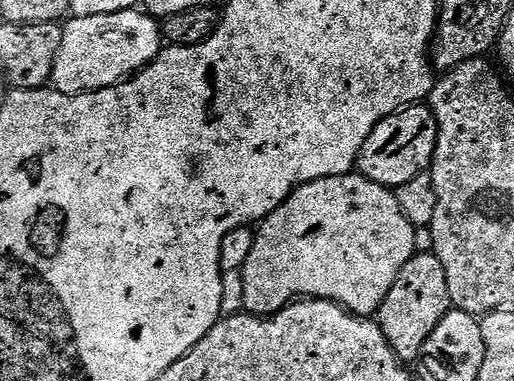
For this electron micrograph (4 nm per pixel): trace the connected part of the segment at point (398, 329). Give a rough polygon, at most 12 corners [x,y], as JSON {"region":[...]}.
{"region":[[417,252],[378,311],[401,362],[451,309],[446,268]]}

